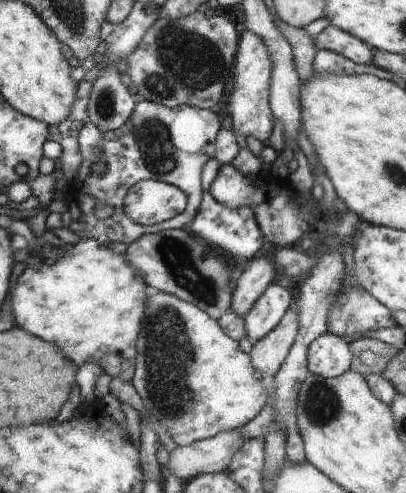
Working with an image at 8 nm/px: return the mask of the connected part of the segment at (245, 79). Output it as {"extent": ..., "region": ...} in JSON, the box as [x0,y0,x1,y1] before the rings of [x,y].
{"extent":[227,29,274,142],"region":[[[248,29],[244,31],[238,42],[236,71],[234,73],[236,73],[234,85],[229,89],[227,102],[229,116],[233,123],[232,129],[235,129],[235,133],[239,132],[244,137],[254,137],[254,139],[263,142],[270,137],[274,125],[274,118],[268,101],[274,65],[272,65],[270,53],[266,49],[266,43]]]}

